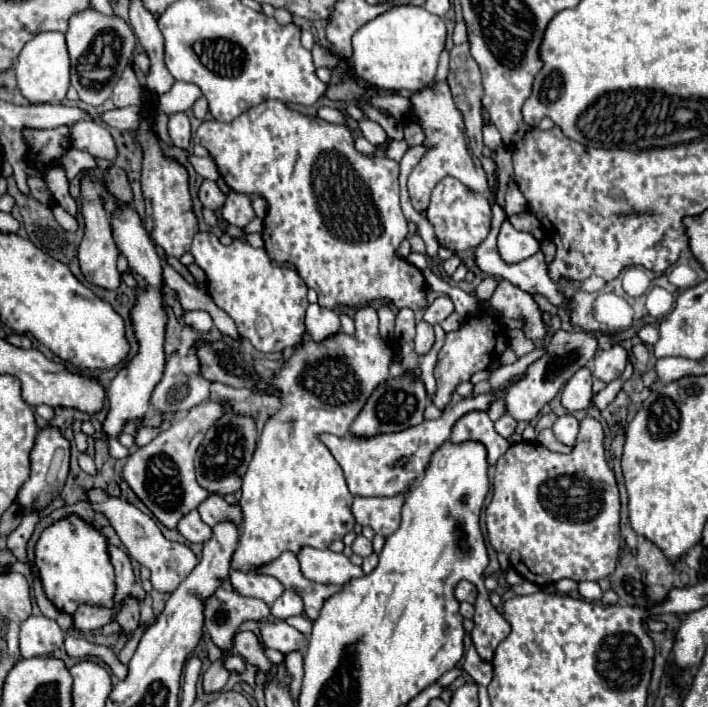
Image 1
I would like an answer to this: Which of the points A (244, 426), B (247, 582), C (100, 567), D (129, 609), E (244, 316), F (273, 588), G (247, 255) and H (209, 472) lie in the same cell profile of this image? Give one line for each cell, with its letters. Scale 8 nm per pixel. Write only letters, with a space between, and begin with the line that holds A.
A H
B F
C
D
E G

